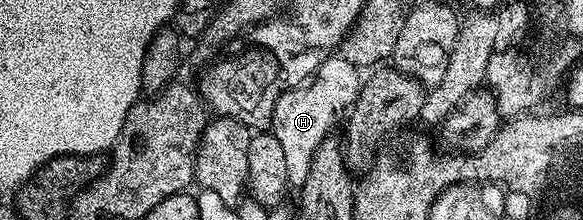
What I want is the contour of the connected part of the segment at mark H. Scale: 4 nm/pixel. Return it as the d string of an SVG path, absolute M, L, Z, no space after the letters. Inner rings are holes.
M334 53L323 61L323 65L312 79L300 87L292 87L290 91L284 91L283 94L277 96L271 132L279 139L280 147L284 150L284 158L287 161L287 177L294 188L300 189L303 181L307 181L307 173L311 173L311 157L315 157L315 149L319 149L323 140L330 138L332 131L329 130L336 125L337 118L341 114L342 118L357 102L362 82L362 72L343 58L340 53Z

